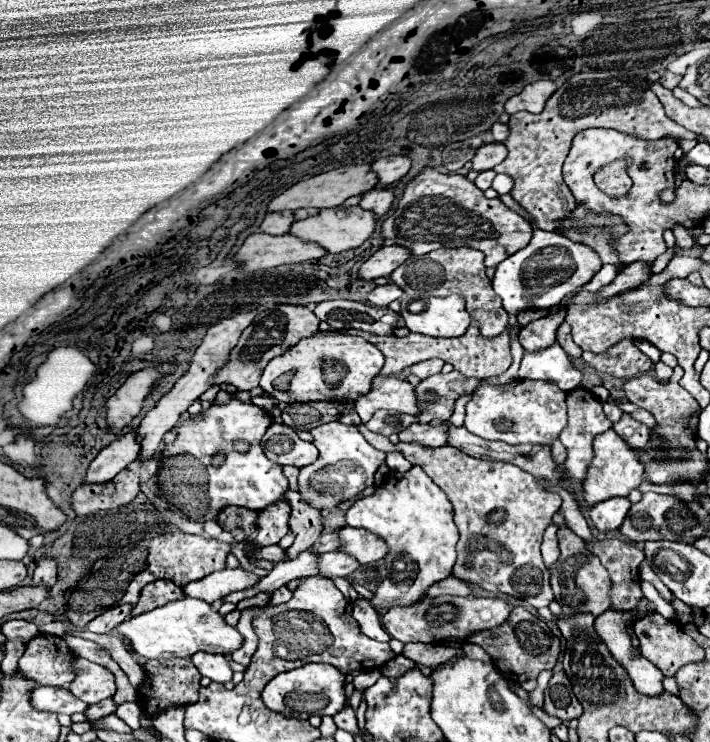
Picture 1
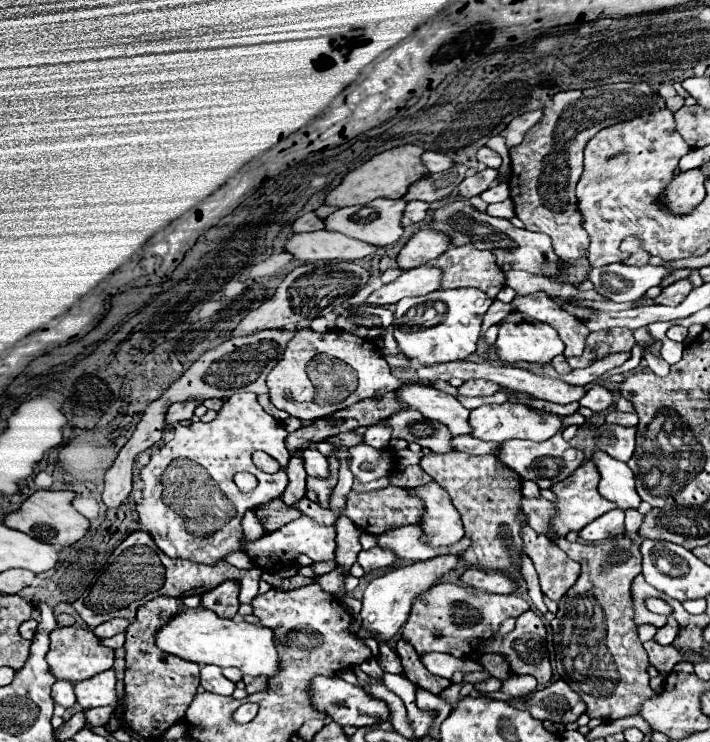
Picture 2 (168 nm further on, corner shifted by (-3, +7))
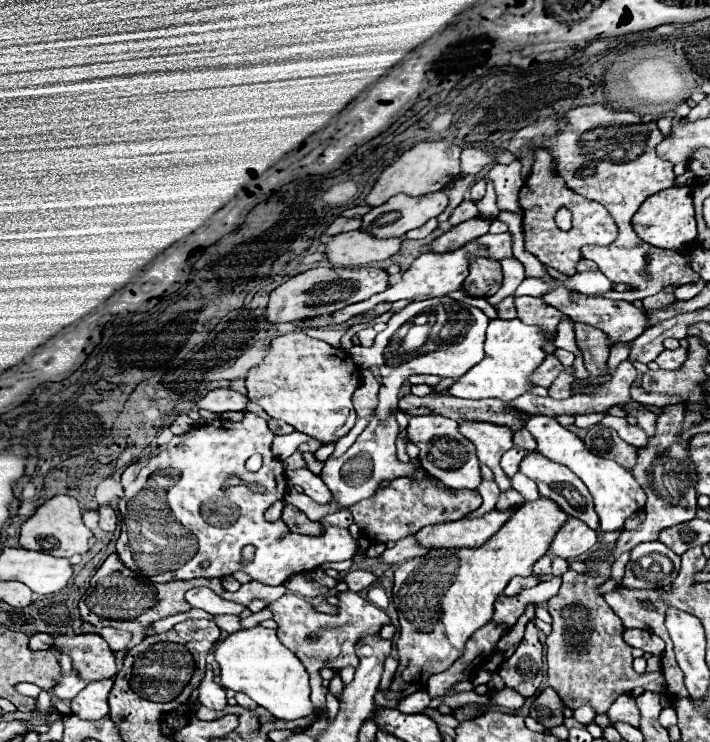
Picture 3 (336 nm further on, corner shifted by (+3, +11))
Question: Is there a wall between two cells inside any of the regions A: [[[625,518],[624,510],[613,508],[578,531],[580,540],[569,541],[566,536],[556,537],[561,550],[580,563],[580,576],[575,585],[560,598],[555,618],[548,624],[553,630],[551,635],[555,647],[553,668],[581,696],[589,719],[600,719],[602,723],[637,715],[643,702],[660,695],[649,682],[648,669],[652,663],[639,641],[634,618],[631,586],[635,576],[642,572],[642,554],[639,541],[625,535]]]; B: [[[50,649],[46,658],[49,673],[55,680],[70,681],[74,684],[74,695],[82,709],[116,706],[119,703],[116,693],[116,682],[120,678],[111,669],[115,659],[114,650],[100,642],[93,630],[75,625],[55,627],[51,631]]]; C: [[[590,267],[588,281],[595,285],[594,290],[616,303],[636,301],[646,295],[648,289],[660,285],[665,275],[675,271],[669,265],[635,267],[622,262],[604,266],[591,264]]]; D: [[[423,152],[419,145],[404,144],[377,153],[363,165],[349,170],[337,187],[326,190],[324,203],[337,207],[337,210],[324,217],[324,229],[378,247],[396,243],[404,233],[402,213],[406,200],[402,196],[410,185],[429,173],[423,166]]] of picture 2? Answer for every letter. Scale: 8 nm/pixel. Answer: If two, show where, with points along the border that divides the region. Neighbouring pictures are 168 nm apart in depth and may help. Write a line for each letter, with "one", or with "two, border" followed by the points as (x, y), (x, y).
A: two, border (624, 534), (609, 537), (595, 543), (585, 543), (580, 540)
B: two, border (110, 669), (97, 672), (93, 676), (73, 683)
C: one
D: two, border (401, 198), (378, 197), (365, 204), (349, 204), (337, 208)

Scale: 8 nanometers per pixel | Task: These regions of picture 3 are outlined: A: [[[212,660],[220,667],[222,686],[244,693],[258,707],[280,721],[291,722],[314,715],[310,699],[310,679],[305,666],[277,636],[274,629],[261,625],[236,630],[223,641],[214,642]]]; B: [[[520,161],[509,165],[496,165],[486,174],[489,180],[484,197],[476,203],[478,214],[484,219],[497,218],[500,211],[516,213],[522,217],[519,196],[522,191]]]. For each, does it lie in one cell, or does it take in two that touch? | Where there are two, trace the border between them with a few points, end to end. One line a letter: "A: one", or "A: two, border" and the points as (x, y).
A: one
B: two, border (489, 180), (496, 195), (497, 207), (500, 210)

